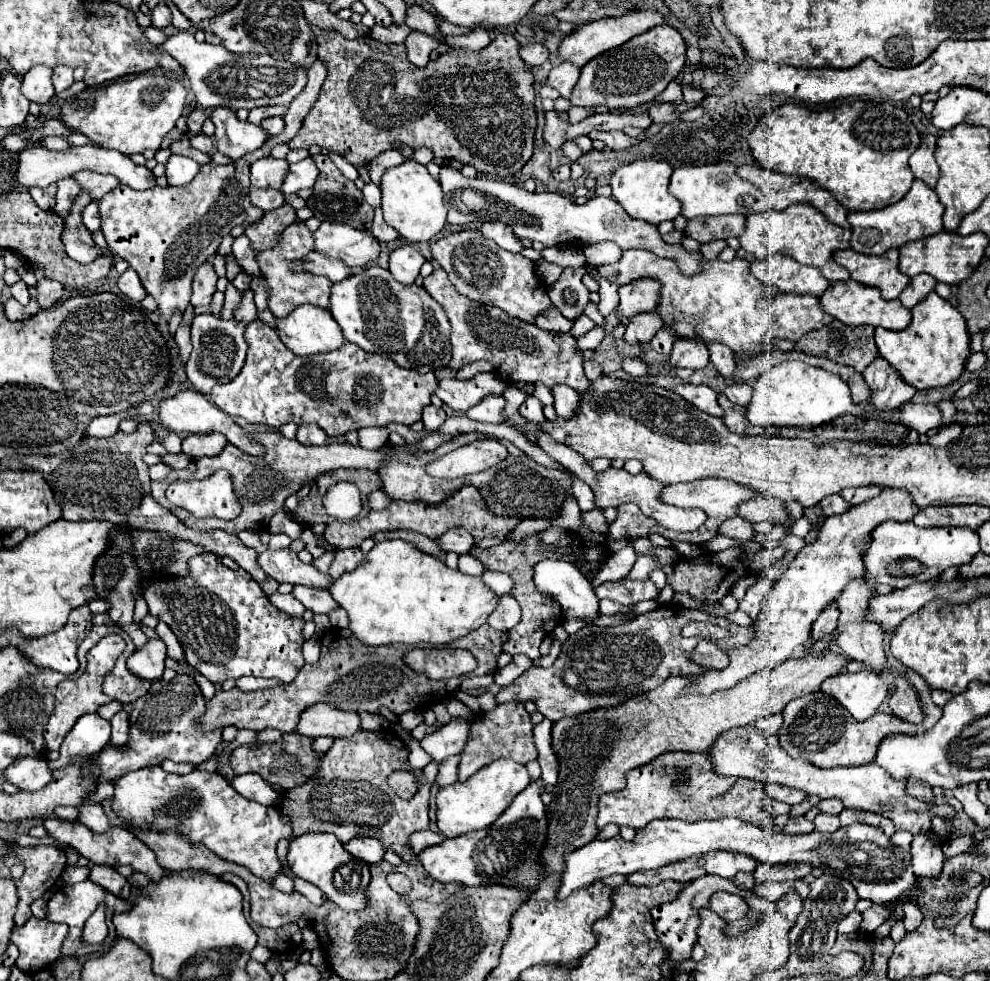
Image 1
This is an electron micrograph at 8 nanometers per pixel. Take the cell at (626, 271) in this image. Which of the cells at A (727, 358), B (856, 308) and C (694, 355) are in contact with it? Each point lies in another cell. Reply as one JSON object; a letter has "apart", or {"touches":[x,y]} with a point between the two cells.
{"A":{"touches":[726,346]},"B":{"touches":[824,309]},"C":{"touches":[694,339]}}

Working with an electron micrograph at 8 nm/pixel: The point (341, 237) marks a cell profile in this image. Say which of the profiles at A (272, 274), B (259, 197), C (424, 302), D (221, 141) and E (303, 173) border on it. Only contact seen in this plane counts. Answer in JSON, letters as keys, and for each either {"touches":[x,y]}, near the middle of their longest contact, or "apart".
{"A":{"touches":[313,241]},"B":"apart","C":{"touches":[366,267]},"D":"apart","E":"apart"}

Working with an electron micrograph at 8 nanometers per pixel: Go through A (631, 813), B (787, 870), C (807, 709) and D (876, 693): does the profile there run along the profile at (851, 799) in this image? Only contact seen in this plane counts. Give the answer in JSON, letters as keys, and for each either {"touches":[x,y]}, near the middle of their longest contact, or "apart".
{"A":{"touches":[731,776]},"B":"apart","C":{"touches":[816,765]},"D":"apart"}

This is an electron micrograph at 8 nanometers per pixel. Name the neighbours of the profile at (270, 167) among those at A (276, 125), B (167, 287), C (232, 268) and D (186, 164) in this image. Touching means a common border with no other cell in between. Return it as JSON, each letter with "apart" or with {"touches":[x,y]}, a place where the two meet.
{"A":"apart","B":{"touches":[251,164]},"C":"apart","D":"apart"}

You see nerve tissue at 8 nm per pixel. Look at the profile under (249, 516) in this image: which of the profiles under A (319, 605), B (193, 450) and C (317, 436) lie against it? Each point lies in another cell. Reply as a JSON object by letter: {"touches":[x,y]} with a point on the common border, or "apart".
{"A":"apart","B":{"touches":[208,455]},"C":{"touches":[309,445]}}

